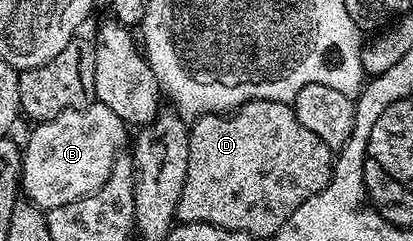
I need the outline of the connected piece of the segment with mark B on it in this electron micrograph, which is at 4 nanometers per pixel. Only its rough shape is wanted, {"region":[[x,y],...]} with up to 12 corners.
{"region":[[99,102],[37,123],[22,192],[41,210],[91,196],[130,132]]}

